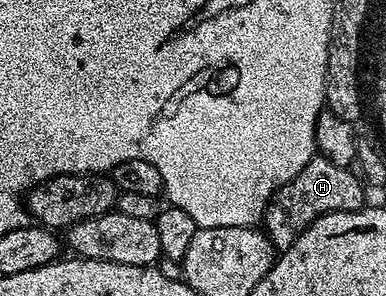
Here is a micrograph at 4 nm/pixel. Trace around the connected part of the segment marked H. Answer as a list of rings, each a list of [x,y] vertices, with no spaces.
[[[314,155],[313,160],[269,200],[263,217],[263,231],[274,249],[290,248],[319,217],[332,212],[357,212],[366,207],[365,191],[367,188],[362,177],[352,167],[335,166],[335,162]]]

